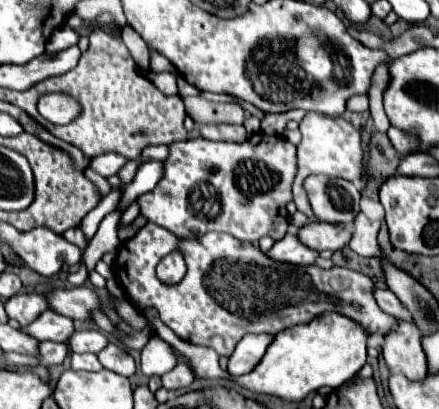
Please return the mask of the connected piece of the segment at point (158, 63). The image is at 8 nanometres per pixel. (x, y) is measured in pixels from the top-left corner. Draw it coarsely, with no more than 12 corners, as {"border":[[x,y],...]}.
{"border":[[153,51],[151,71],[169,71],[173,73],[173,67],[169,59],[163,55],[157,55]]}

